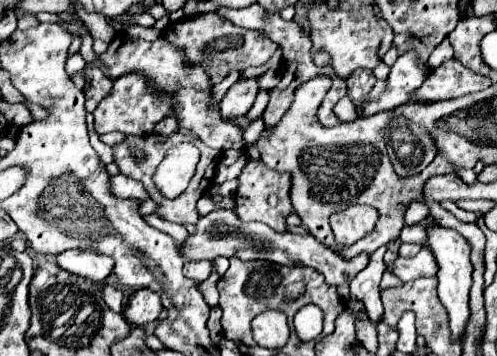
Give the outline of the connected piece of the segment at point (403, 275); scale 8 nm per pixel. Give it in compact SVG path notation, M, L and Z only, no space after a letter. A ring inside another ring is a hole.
M425 246L413 258L397 256L393 270L395 270L395 276L401 282L409 282L409 280L415 280L415 278L421 278L421 276L433 276L433 274L437 274L439 268L437 268L437 262L435 262L431 250Z

